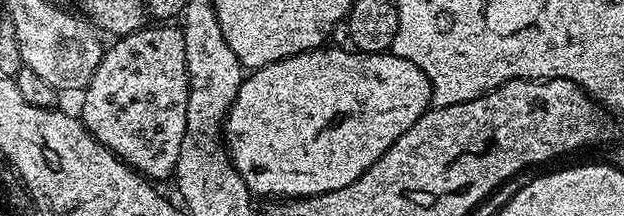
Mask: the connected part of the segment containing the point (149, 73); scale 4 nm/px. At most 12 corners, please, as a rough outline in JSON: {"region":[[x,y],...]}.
{"region":[[183,29],[112,39],[83,125],[151,182],[187,133]]}

